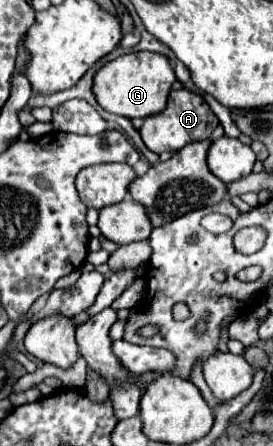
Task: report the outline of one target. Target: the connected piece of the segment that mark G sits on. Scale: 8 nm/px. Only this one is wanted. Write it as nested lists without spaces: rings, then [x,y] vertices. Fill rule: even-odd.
[[[150,51],[126,53],[110,61],[96,73],[94,95],[100,107],[104,107],[108,113],[116,113],[128,119],[134,117],[144,119],[166,107],[166,99],[174,81],[176,81],[174,69],[170,67],[170,61],[164,55],[150,53]]]

